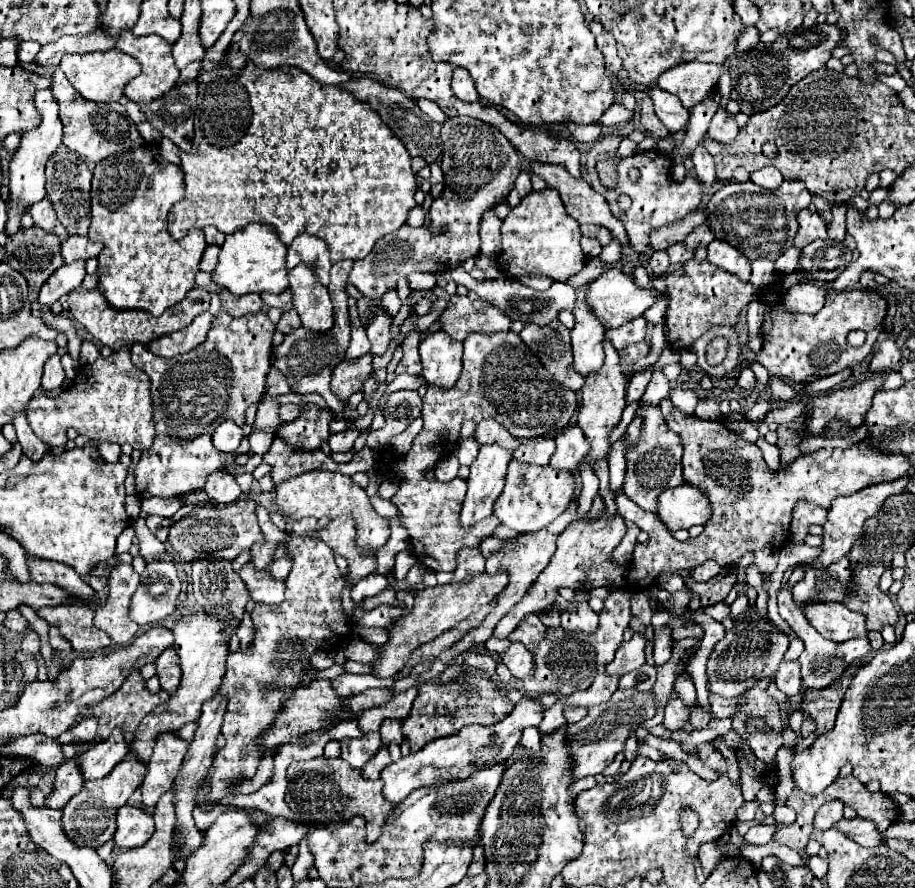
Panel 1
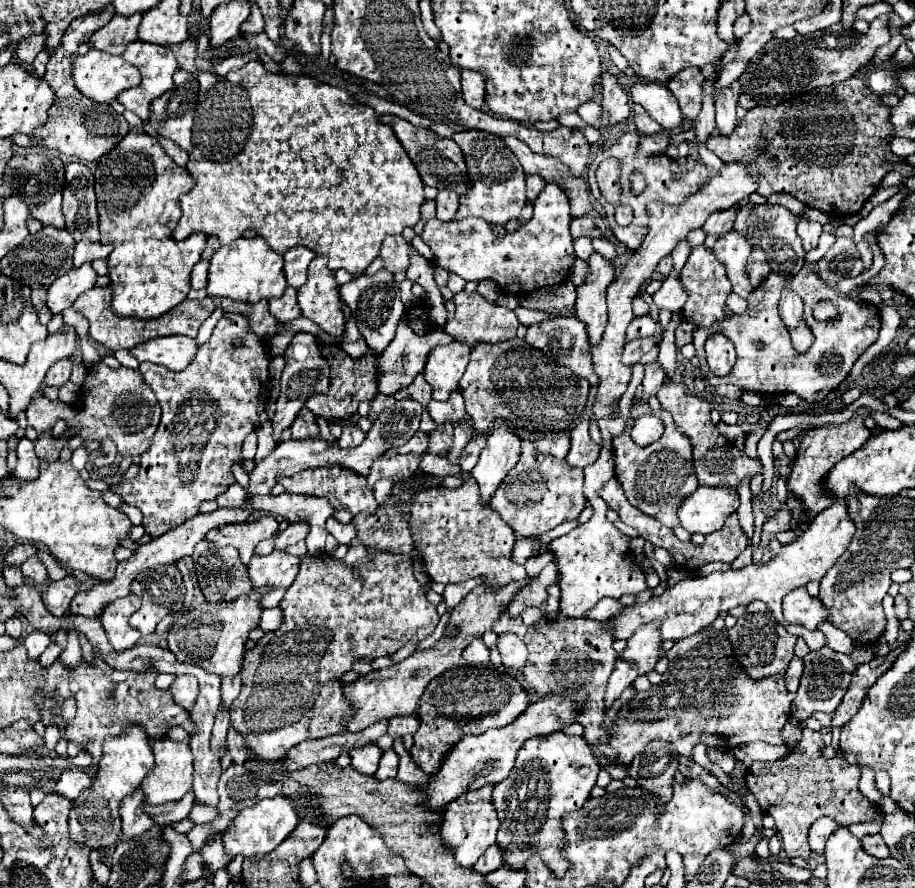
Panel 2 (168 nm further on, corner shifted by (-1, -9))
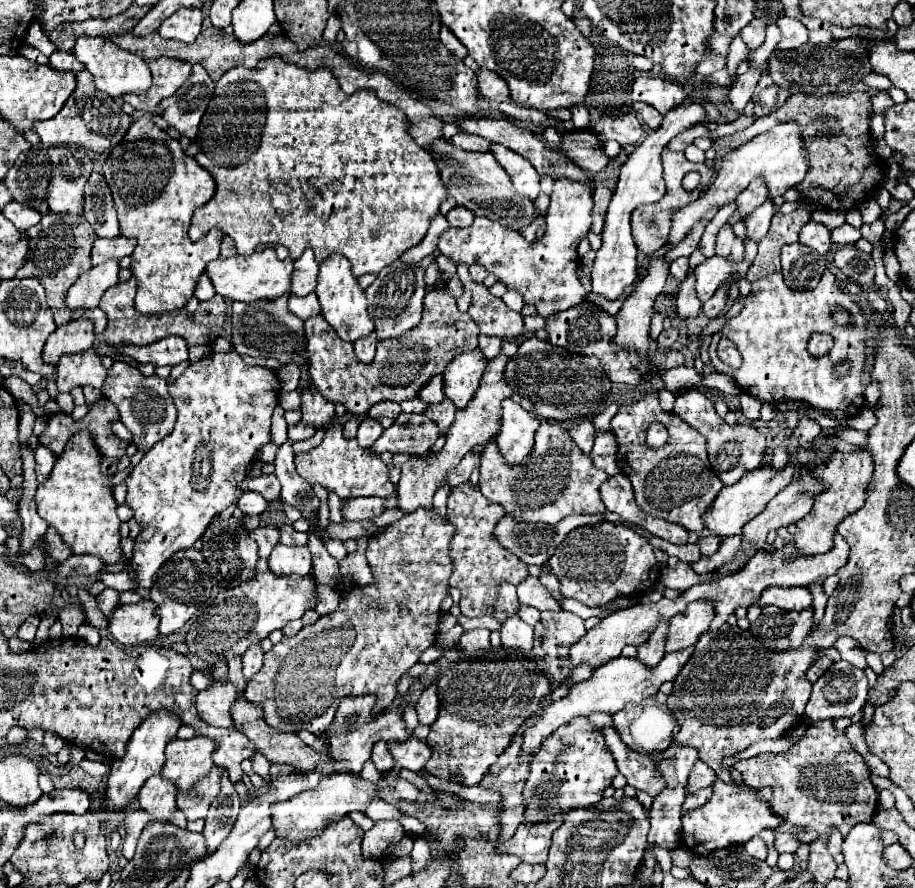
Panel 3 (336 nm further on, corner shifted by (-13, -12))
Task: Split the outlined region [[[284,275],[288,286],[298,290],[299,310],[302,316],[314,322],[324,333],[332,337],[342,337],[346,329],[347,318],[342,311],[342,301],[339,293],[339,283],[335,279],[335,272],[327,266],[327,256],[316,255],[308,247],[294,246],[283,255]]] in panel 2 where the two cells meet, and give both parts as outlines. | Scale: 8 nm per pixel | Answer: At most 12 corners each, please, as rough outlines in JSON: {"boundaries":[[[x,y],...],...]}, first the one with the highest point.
{"boundaries":[[[302,245],[283,255],[288,286],[296,290],[307,280],[316,252]],[[327,256],[309,264],[299,310],[324,333],[342,337],[347,318]]]}

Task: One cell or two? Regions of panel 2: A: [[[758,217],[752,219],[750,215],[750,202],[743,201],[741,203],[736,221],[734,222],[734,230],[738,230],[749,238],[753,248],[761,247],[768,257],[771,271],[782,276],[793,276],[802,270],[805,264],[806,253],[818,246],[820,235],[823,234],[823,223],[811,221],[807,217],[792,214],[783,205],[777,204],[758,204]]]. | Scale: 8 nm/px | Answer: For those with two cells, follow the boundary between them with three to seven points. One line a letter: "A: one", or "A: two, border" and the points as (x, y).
A: two, border (801, 216), (797, 220), (796, 232), (802, 247), (806, 251)

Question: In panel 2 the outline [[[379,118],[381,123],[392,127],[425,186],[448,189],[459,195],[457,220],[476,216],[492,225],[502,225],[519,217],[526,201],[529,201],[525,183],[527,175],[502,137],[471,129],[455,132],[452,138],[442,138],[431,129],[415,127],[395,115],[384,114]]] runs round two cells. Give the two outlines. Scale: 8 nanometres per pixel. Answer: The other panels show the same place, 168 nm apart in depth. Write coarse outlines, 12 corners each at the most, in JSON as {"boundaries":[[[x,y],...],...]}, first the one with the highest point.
{"boundaries":[[[395,115],[392,127],[425,186],[471,190],[462,149],[452,138]],[[471,129],[452,139],[470,192],[460,220],[506,224],[526,201],[526,174],[502,137]]]}

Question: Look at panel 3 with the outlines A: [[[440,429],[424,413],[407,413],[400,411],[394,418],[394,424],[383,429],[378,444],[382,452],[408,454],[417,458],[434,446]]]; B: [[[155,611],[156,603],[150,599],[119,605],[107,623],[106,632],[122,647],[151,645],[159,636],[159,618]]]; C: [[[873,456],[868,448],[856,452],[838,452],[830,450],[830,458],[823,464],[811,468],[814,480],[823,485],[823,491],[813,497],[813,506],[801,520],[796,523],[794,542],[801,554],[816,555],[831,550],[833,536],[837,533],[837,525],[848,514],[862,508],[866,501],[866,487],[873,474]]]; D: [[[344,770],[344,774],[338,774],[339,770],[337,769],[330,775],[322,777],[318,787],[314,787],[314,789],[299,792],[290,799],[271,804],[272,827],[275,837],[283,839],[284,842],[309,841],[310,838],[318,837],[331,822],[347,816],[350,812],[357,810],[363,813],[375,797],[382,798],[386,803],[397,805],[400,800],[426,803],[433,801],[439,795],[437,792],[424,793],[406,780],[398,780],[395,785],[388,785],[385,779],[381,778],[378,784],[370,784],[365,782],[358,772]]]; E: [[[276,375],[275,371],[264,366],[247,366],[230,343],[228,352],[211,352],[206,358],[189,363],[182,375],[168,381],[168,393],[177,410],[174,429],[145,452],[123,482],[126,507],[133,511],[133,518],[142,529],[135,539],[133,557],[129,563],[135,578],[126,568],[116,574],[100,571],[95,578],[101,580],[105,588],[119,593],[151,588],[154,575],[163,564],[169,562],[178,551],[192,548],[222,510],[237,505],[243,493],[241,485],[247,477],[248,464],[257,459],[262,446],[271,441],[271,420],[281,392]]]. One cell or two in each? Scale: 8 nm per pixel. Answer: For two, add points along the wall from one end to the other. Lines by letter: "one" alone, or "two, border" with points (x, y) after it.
A: one
B: one
C: one
D: one
E: one

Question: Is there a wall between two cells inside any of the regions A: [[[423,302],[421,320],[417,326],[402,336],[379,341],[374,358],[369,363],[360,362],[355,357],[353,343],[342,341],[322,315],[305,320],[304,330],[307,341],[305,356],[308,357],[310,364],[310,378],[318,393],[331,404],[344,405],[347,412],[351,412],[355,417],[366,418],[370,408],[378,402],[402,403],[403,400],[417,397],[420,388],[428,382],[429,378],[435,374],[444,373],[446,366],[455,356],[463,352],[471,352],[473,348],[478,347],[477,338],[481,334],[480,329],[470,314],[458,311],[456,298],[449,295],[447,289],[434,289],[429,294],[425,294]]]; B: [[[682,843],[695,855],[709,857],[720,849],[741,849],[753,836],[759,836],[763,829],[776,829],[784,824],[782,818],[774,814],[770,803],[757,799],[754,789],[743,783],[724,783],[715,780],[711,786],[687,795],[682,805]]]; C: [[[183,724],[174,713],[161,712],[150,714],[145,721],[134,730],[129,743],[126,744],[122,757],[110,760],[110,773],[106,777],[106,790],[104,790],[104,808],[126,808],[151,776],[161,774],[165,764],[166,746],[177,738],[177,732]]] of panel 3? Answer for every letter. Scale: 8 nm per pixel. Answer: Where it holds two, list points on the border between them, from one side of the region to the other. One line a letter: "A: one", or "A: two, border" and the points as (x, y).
A: one
B: two, border (711, 786), (710, 797), (702, 805), (690, 809), (681, 817)
C: one

